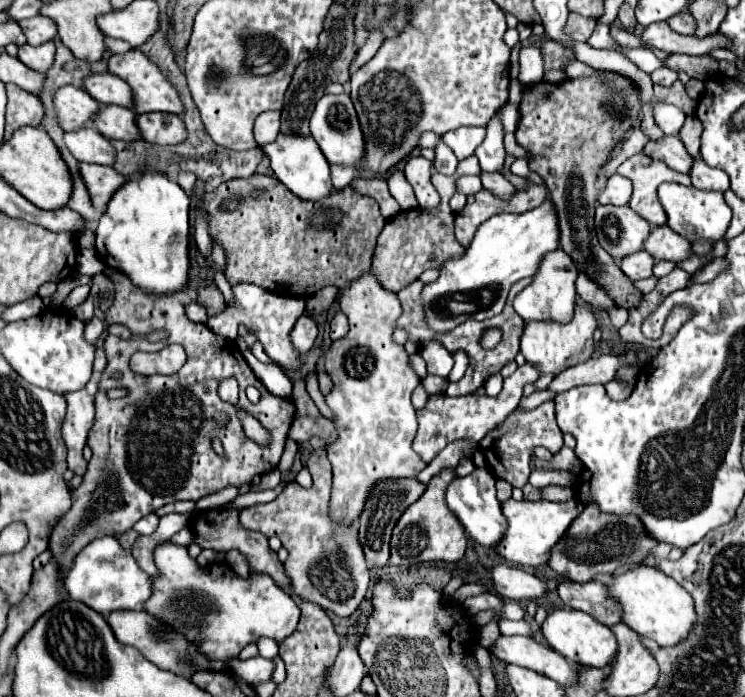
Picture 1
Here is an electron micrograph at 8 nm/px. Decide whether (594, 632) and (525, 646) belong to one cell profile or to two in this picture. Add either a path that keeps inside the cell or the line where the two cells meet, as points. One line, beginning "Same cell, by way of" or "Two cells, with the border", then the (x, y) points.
Two cells, with the border (546, 643), (547, 646), (550, 646), (552, 649), (554, 649), (554, 651), (561, 653), (565, 658), (567, 658), (567, 660), (579, 666)

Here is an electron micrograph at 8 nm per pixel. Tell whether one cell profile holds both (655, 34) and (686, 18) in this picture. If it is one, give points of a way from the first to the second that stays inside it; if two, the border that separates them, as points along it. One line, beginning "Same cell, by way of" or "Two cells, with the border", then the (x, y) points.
Two cells, with the border (666, 22), (668, 23), (672, 31), (676, 31), (676, 33), (682, 35), (693, 36)

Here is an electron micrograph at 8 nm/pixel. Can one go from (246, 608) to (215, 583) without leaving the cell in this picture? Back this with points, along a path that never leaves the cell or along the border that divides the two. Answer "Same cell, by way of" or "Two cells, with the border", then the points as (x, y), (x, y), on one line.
Same cell, by way of (240, 599)

